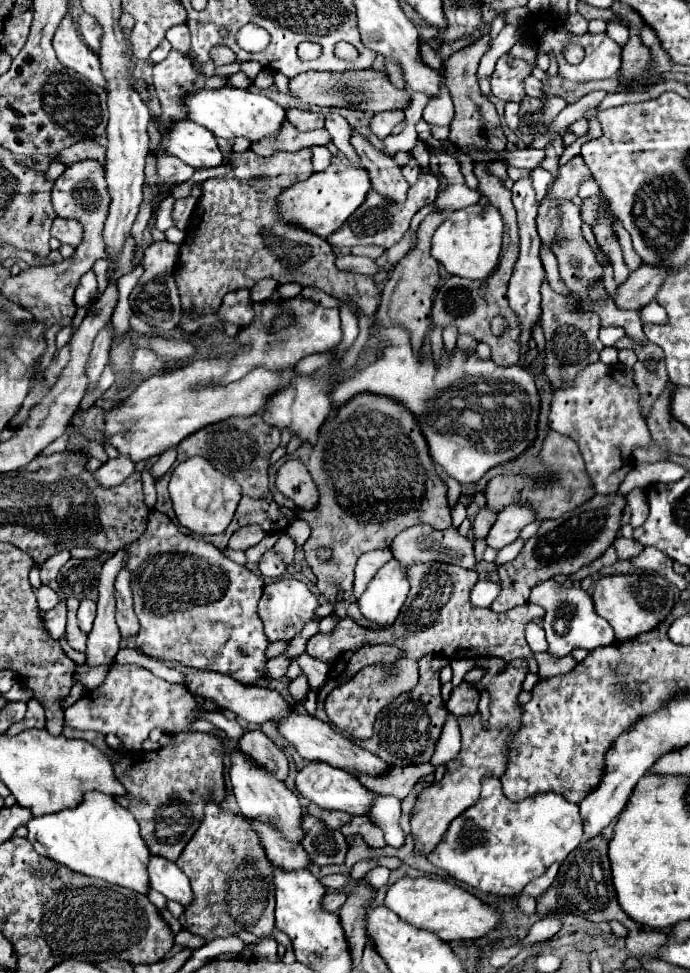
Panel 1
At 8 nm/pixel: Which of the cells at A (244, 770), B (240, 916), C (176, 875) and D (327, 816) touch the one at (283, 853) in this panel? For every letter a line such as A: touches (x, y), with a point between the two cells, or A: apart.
A: touches (277, 830)
B: touches (261, 843)
C: apart
D: apart

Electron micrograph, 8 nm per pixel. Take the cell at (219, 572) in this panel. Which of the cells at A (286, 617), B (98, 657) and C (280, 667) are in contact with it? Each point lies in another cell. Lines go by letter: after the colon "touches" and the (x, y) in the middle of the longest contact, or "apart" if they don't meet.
A: touches (259, 617)
B: touches (126, 555)
C: touches (264, 668)

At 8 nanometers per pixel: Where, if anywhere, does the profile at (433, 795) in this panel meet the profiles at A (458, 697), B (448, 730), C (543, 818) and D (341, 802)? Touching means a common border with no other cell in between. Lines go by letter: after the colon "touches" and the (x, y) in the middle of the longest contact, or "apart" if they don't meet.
A: touches (468, 716)
B: touches (461, 740)
C: touches (463, 811)
D: apart

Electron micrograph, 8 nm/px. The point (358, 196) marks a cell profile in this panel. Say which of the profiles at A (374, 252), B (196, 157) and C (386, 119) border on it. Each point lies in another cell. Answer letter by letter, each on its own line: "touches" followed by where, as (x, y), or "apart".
A: apart
B: apart
C: apart

